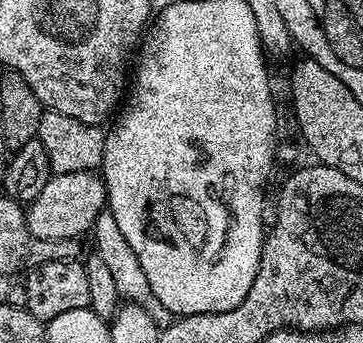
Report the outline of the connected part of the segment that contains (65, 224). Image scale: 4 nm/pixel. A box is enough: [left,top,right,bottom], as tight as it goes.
[26,170,107,240]

